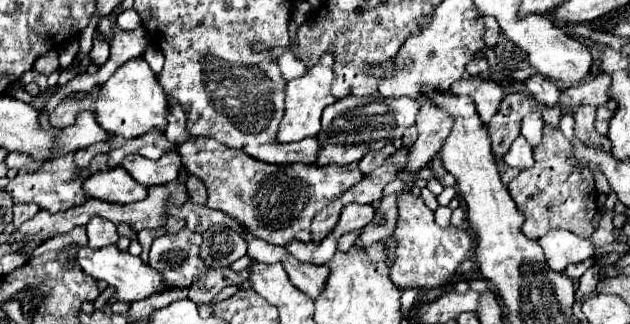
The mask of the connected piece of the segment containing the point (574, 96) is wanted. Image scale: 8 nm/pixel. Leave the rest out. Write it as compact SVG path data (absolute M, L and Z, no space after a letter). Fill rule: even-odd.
M598 74L596 78L582 82L578 86L570 86L566 90L562 90L560 102L564 104L562 112L570 112L574 110L576 104L592 104L592 106L602 106L610 100L608 96L608 88L610 88L610 76L608 74Z

